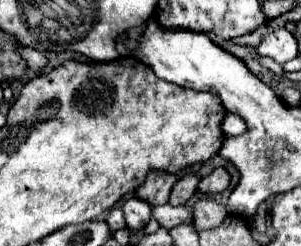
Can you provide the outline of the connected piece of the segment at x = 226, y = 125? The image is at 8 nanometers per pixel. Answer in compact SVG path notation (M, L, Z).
M228 114L226 120L222 122L222 130L228 134L228 136L238 136L244 132L244 122L236 116L236 114Z

